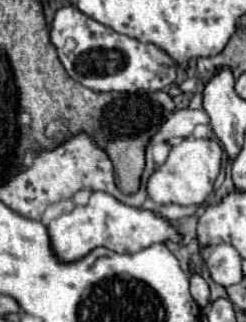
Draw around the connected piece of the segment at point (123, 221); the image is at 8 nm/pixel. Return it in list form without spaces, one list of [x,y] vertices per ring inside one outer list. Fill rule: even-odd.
[[[95,191],[85,207],[75,207],[71,213],[65,213],[53,219],[47,225],[47,229],[49,229],[51,245],[55,253],[63,257],[63,261],[77,261],[79,257],[85,257],[95,247],[107,247],[115,253],[135,253],[155,243],[183,241],[183,235],[179,233],[179,229],[163,215],[151,209],[125,205],[103,191]]]

